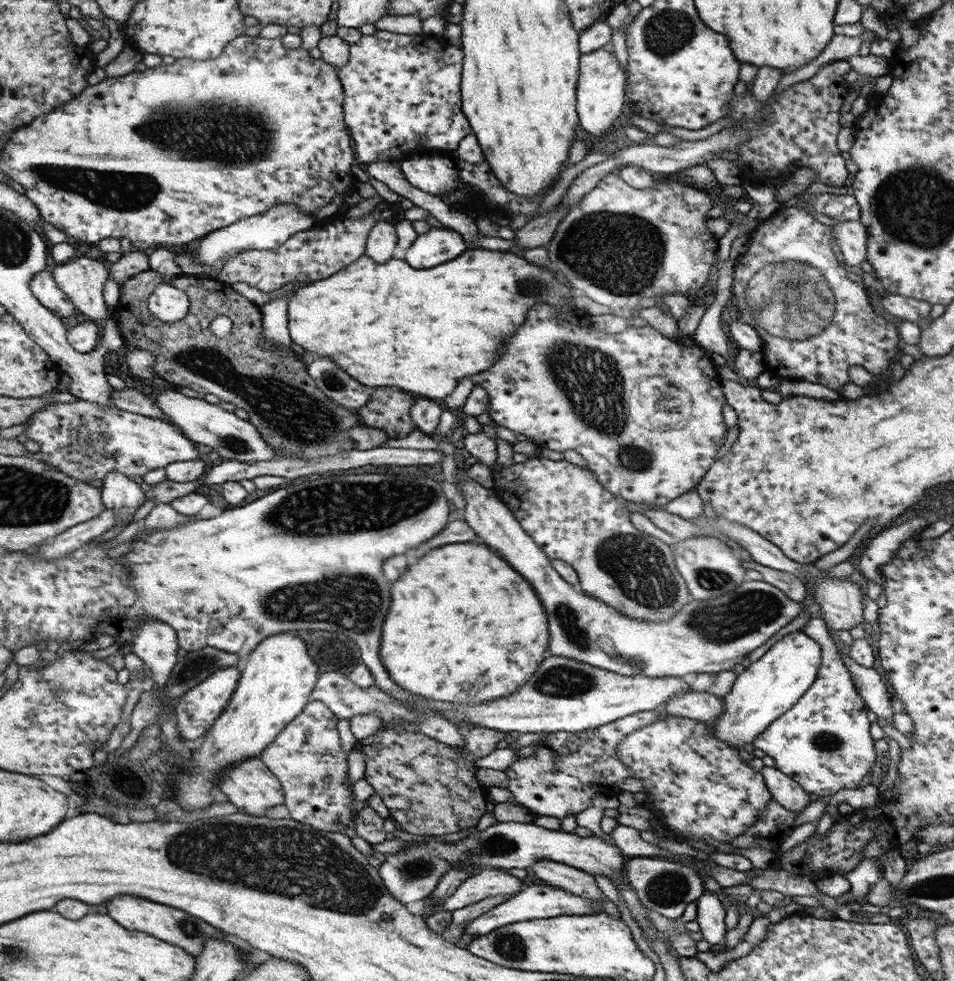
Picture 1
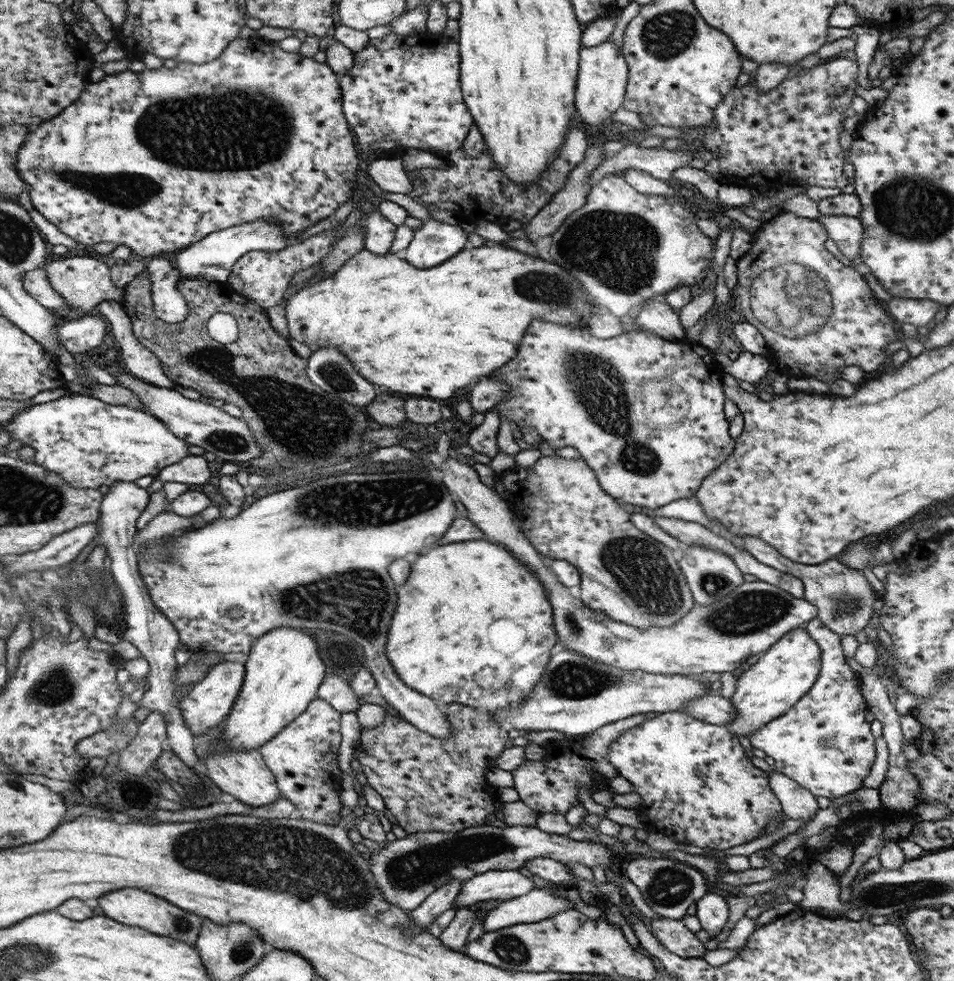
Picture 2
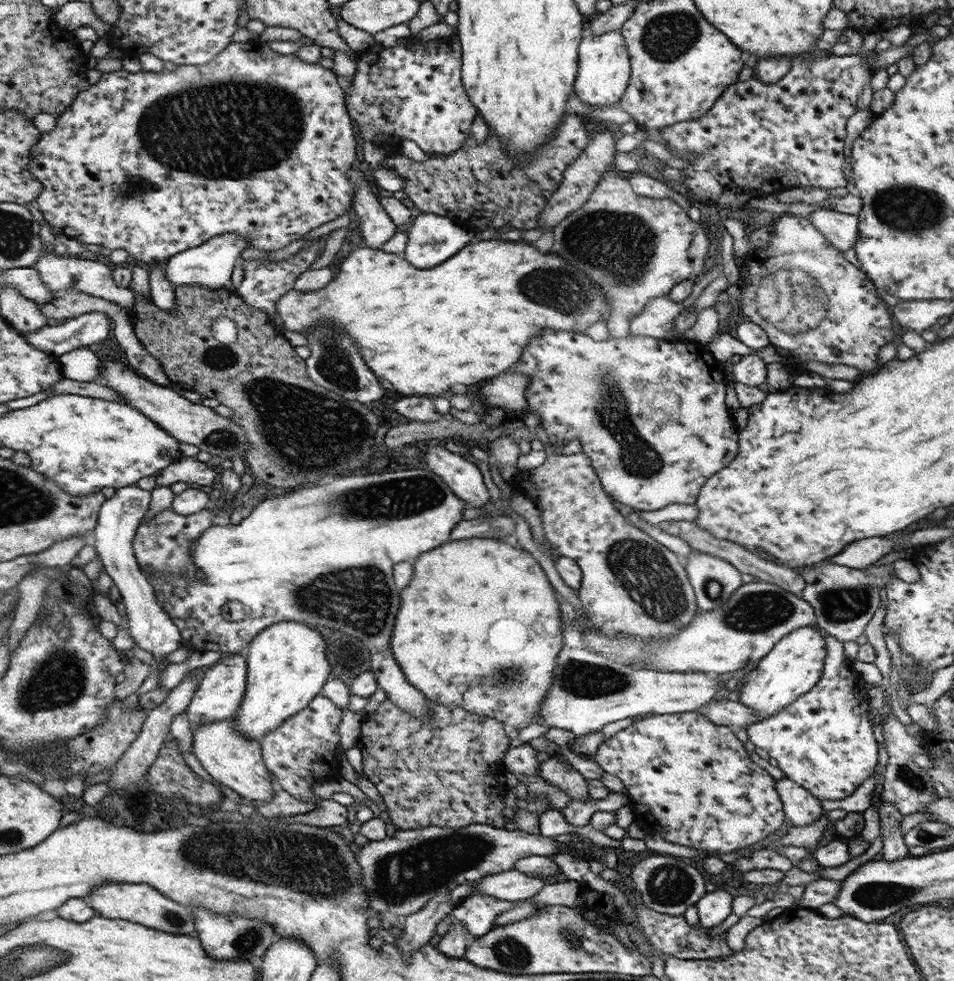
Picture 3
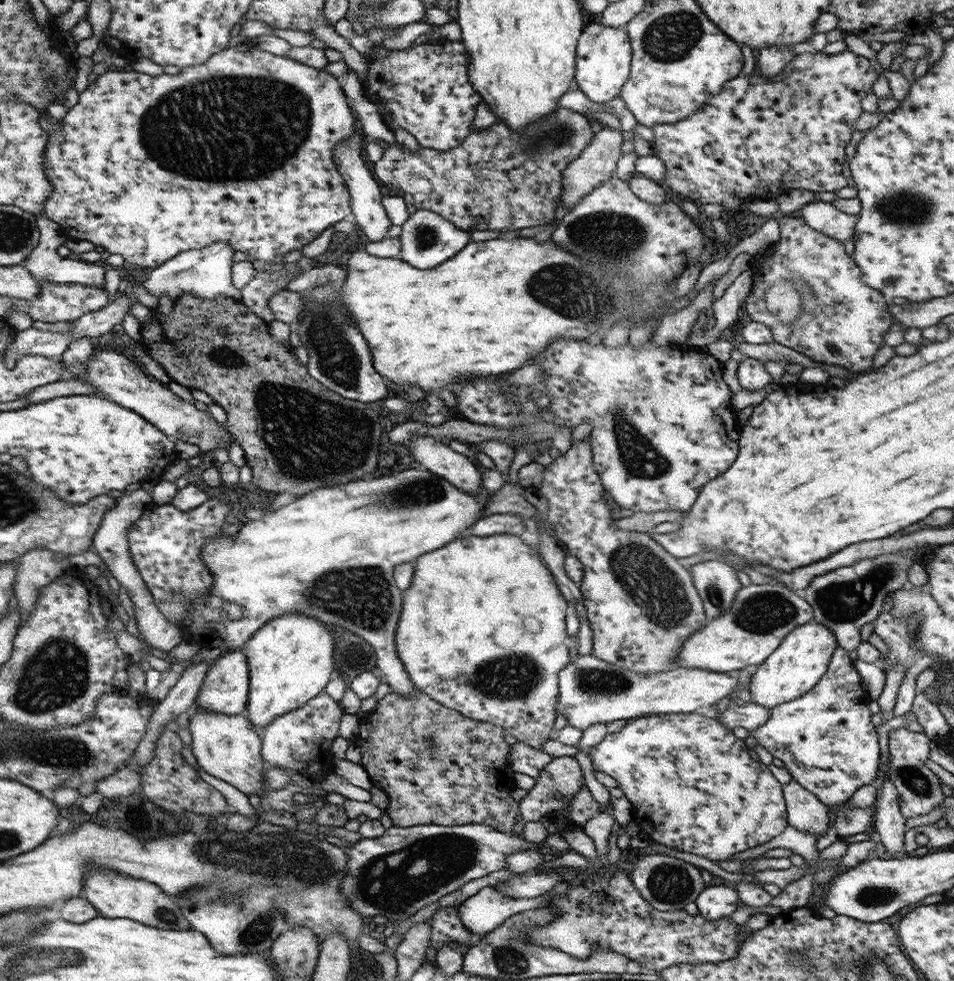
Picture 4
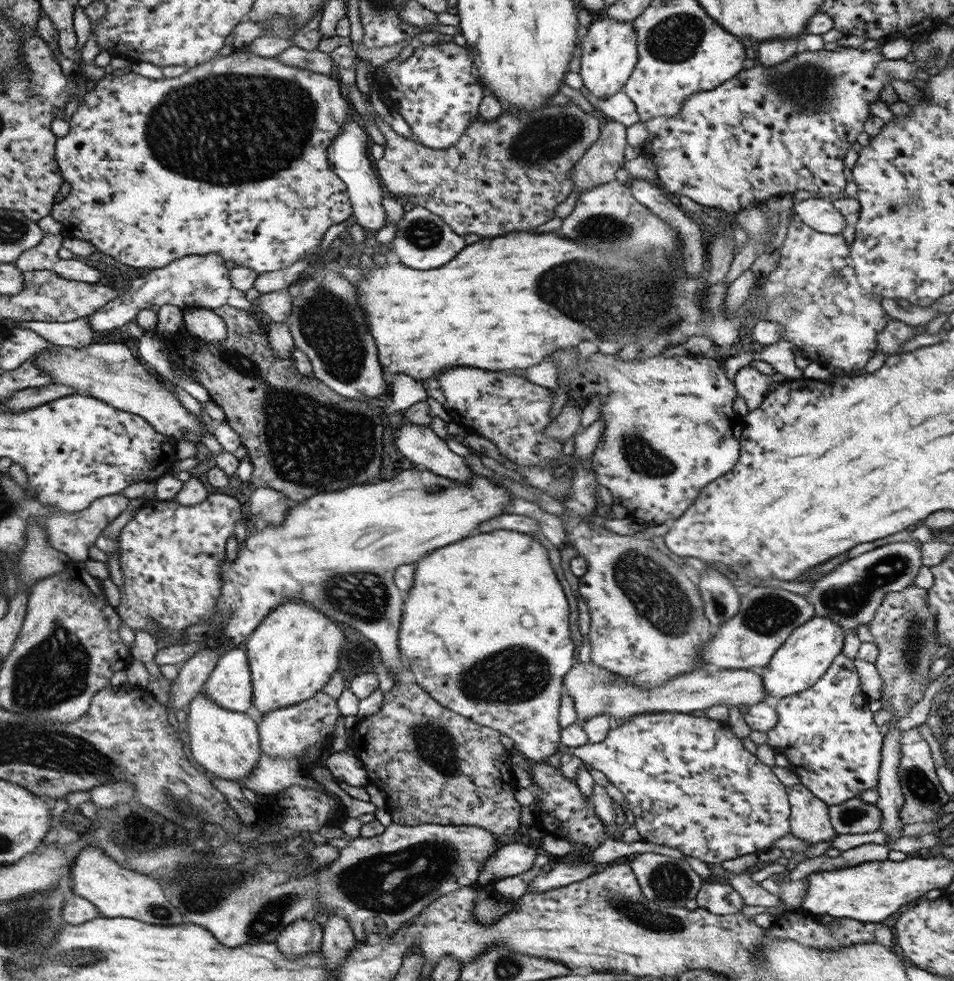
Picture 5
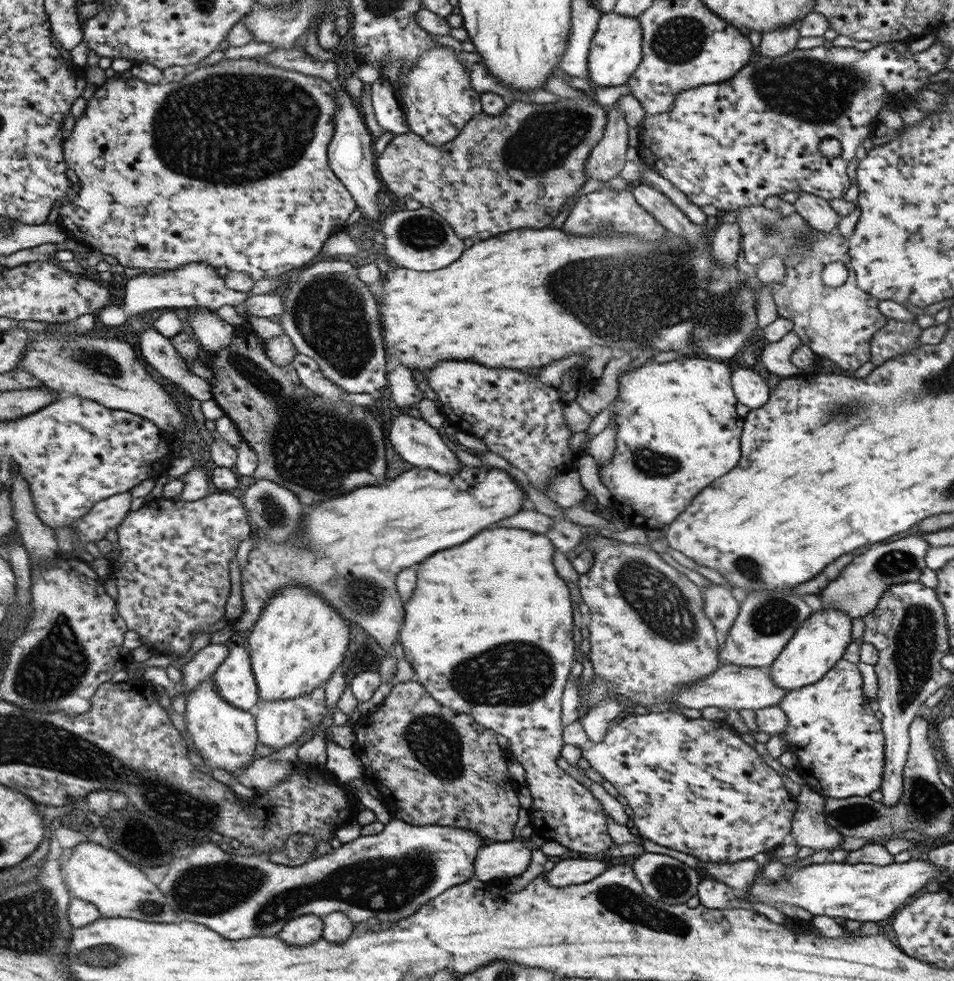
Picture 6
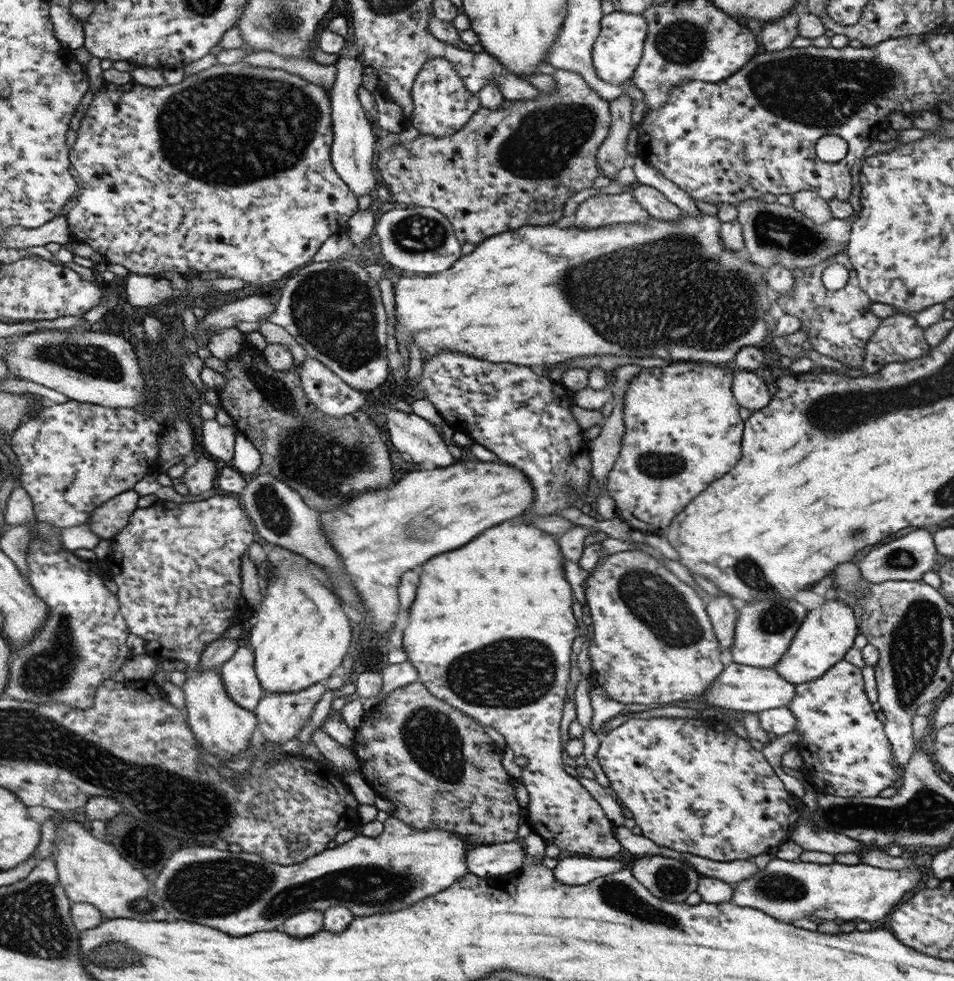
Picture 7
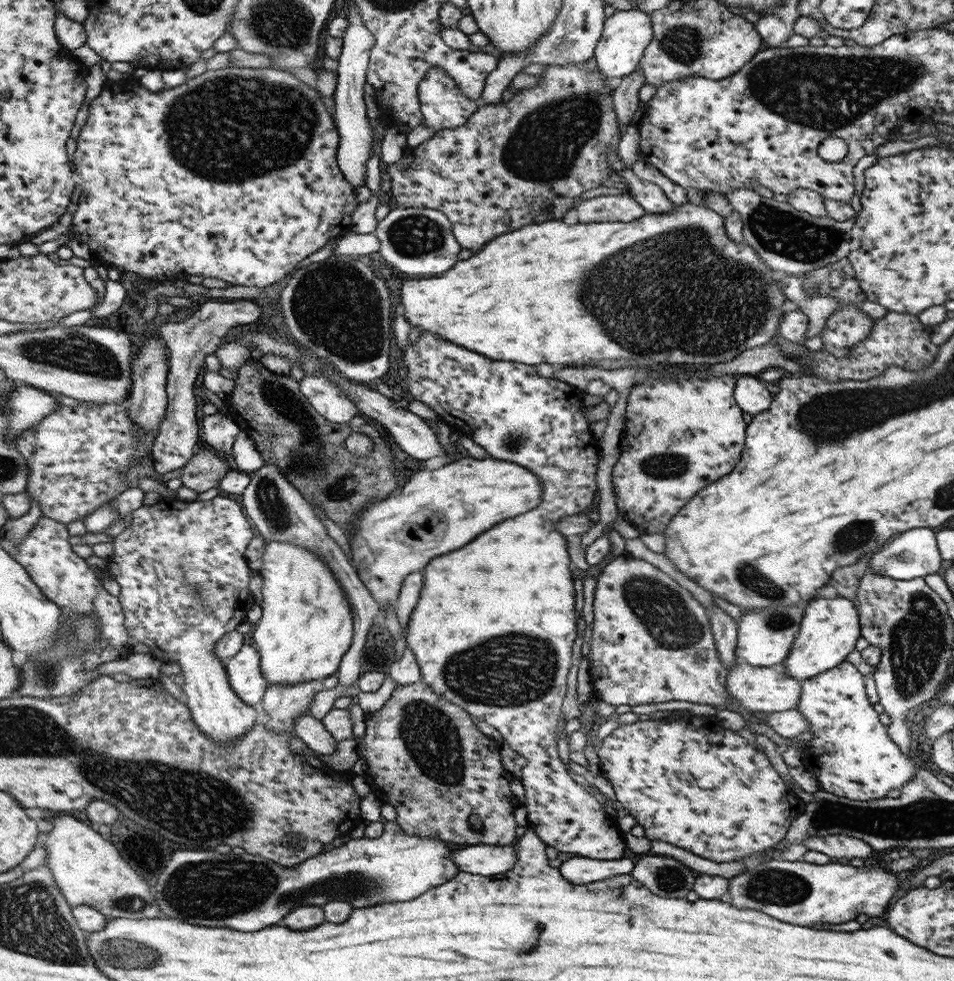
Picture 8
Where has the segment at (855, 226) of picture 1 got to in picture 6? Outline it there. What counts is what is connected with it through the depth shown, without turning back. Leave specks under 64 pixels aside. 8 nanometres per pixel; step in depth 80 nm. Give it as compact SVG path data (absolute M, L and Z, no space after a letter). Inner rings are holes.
M801 192L794 205L796 213L816 231L837 232L841 216L834 211L829 202L812 193Z

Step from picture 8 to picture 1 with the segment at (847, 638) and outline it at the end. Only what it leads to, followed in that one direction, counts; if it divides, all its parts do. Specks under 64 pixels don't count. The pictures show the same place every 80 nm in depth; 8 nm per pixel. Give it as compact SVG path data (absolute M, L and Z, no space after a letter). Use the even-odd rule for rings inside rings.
M802 630L792 632L788 636L784 636L782 640L778 640L776 644L770 648L760 659L738 672L736 681L732 685L732 689L723 699L723 713L709 725L713 728L715 735L726 743L728 748L743 749L744 744L753 742L754 739L764 732L774 719L782 716L787 710L790 710L810 689L810 686L816 681L820 665L822 662L822 647L818 645L816 640L807 636Z

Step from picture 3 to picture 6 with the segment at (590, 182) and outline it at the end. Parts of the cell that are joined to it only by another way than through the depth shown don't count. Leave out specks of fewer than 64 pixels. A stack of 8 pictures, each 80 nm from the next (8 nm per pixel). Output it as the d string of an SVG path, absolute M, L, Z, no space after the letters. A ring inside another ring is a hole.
M609 107L605 136L592 150L589 160L586 160L587 180L606 182L618 178L627 161L629 127L624 115L616 107Z

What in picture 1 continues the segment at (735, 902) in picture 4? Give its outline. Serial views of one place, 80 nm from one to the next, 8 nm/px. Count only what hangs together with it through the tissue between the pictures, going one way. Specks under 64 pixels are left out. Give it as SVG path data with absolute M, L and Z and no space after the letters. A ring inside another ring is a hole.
M709 891L703 895L697 904L697 916L701 932L704 935L704 940L714 944L722 944L728 937L724 918L726 916L726 908L720 900L720 896L713 895Z

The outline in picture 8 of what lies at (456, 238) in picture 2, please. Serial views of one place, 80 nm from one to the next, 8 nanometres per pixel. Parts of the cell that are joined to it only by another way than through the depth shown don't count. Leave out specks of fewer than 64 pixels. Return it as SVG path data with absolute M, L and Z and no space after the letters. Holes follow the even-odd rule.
M397 207L377 224L373 232L379 240L376 258L413 278L430 278L450 270L458 262L458 246L452 236L452 222L445 214L433 209Z

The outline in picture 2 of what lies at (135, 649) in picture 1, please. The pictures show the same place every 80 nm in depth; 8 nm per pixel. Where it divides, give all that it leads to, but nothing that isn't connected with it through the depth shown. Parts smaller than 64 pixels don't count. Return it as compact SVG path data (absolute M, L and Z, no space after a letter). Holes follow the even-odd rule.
M117 480L111 484L104 502L101 503L97 555L108 555L108 558L111 558L109 566L113 580L125 599L126 618L121 638L132 643L139 650L141 657L150 664L151 671L148 676L150 690L145 692L139 706L161 712L165 716L166 748L170 748L177 757L194 770L196 762L200 760L194 750L194 735L186 726L181 710L173 704L178 693L173 683L174 670L178 668L174 654L181 644L180 638L172 622L152 602L147 584L144 584L143 576L139 573L137 554L132 548L132 538L136 536L141 525L140 516L146 510L150 493L151 490L141 488L134 482Z

